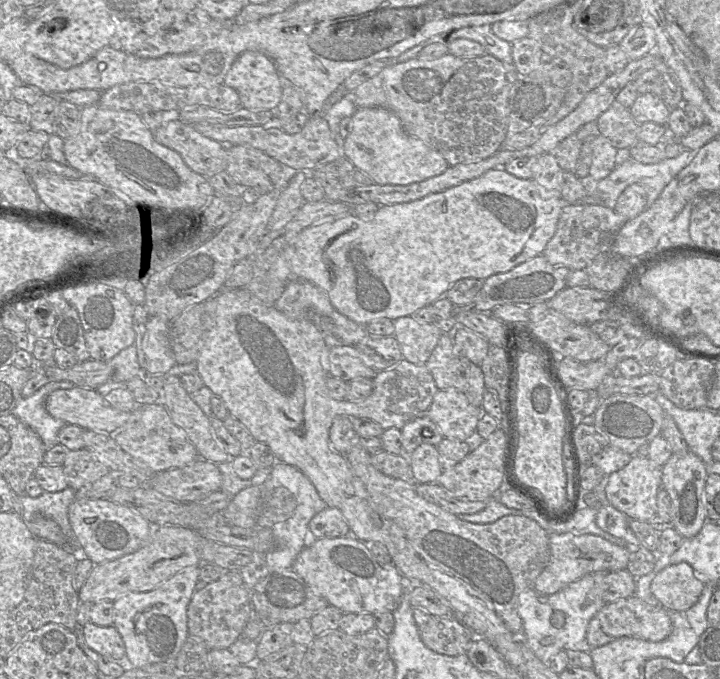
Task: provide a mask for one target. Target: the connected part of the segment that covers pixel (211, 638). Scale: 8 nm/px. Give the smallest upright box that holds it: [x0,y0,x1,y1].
[187,571,250,649]

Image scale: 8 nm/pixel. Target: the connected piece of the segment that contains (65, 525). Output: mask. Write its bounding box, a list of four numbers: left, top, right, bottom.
[21,487,87,561]

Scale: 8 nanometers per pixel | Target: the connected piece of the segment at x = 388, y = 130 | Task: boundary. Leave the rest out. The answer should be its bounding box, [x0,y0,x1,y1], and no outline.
[342,107,448,185]

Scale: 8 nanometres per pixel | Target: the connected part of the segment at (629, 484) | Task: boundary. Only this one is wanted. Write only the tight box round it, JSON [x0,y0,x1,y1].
[605,454,662,522]

